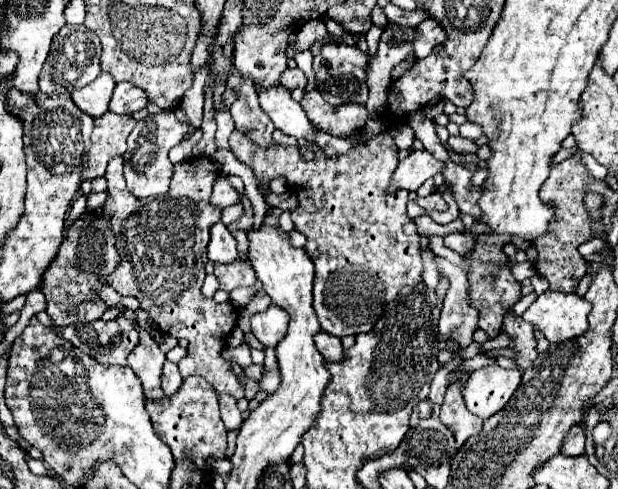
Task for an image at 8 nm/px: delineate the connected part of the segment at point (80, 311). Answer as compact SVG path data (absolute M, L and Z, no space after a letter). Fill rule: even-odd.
M83 213L79 221L69 229L69 237L61 243L55 261L43 275L43 295L47 299L45 313L57 327L69 327L73 323L91 323L101 319L105 303L99 299L97 289L105 285L109 273L119 265L119 253L115 251L115 235L109 229L109 219Z

